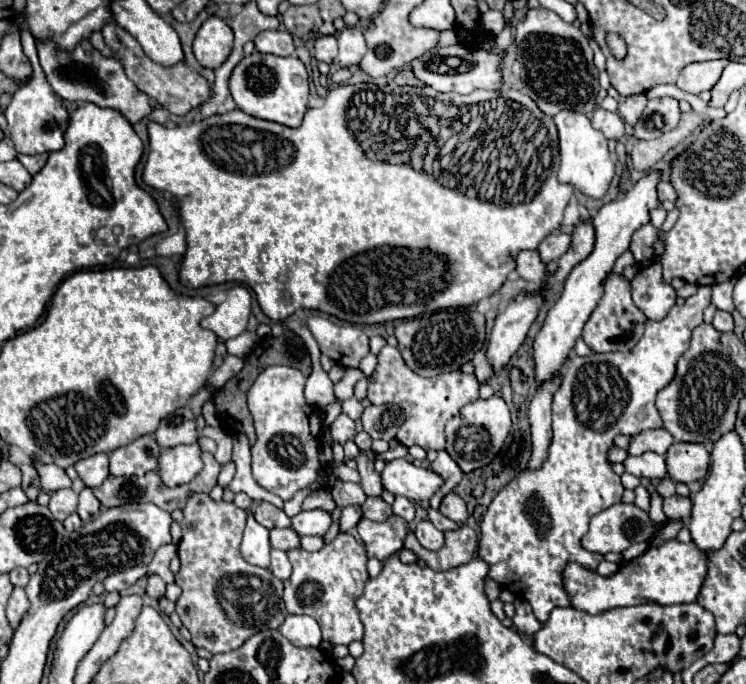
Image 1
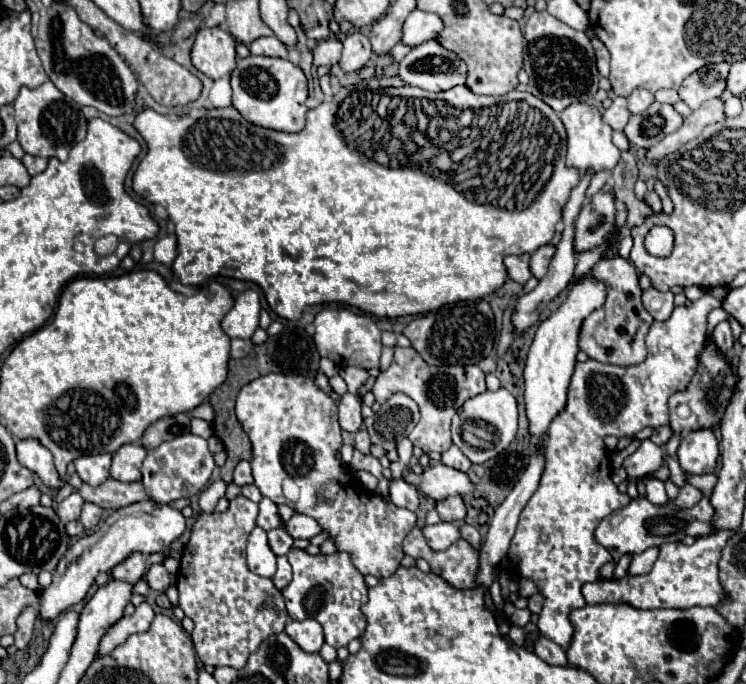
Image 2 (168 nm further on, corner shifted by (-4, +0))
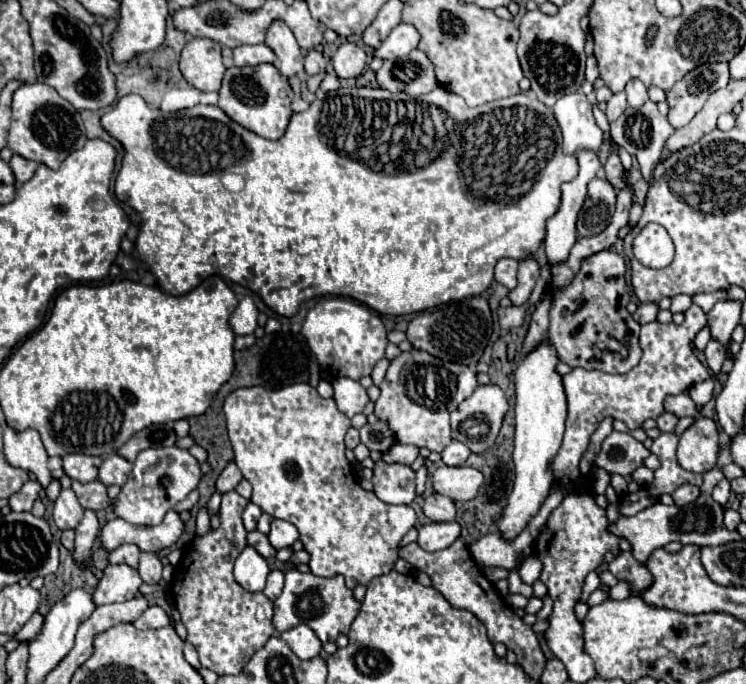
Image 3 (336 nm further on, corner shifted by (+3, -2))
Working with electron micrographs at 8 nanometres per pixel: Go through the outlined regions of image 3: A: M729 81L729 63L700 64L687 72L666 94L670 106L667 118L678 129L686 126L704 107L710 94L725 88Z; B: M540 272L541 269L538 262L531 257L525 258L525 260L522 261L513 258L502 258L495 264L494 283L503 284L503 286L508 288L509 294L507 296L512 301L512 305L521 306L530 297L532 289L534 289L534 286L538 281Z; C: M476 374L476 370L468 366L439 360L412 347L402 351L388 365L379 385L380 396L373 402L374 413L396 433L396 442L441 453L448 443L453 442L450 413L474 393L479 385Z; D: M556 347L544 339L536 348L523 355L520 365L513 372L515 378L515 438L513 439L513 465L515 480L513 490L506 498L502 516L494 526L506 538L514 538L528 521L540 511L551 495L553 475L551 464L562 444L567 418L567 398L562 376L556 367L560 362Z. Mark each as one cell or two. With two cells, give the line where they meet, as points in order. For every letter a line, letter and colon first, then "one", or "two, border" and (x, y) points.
A: one
B: two, border (519, 261), (516, 270), (517, 283), (509, 291)
C: one
D: one

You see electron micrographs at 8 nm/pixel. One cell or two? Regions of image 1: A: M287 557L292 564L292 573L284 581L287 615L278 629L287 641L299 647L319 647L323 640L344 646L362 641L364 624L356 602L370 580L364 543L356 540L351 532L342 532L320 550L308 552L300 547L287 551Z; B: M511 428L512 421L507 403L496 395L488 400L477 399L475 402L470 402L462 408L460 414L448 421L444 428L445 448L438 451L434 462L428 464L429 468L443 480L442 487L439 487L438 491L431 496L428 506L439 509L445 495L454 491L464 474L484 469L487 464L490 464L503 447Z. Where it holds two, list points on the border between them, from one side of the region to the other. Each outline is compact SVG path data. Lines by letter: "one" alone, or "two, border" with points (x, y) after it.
A: two, border (287, 613), (310, 615), (318, 623), (323, 639)
B: two, border (444, 449), (454, 461), (464, 473)

